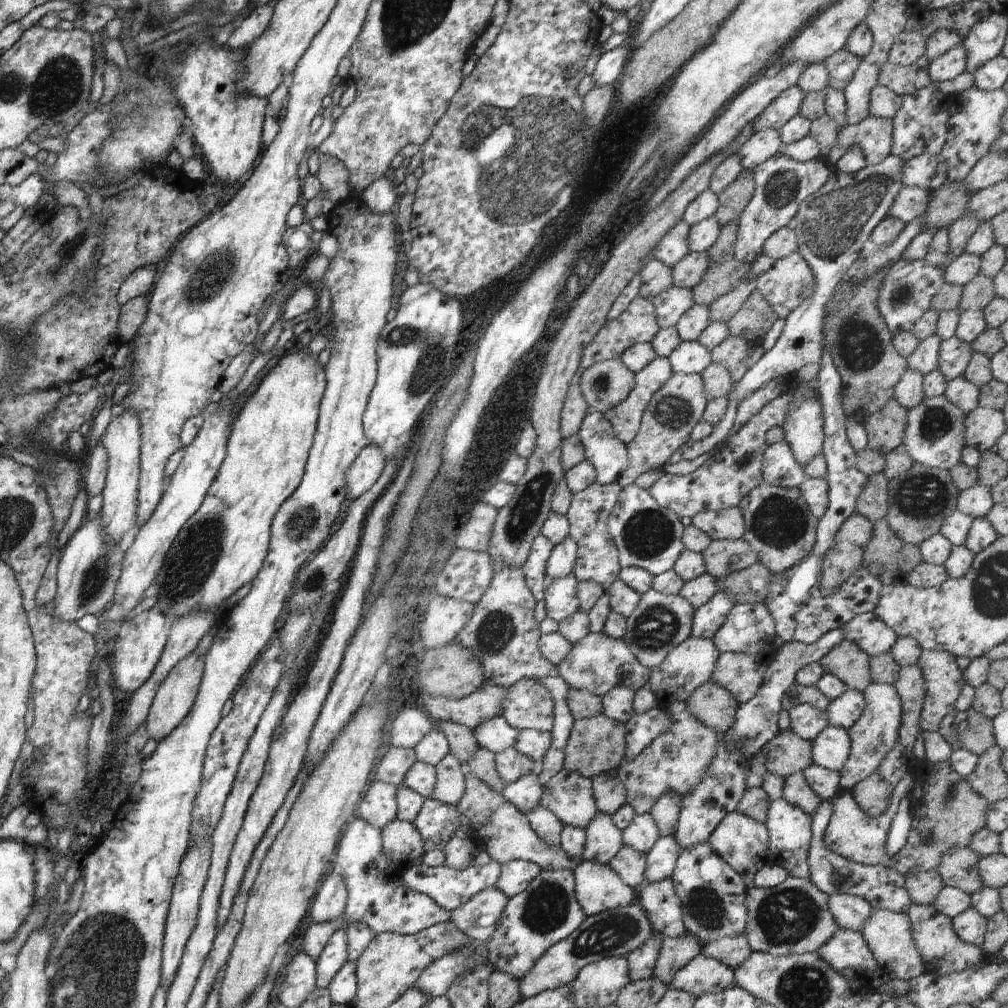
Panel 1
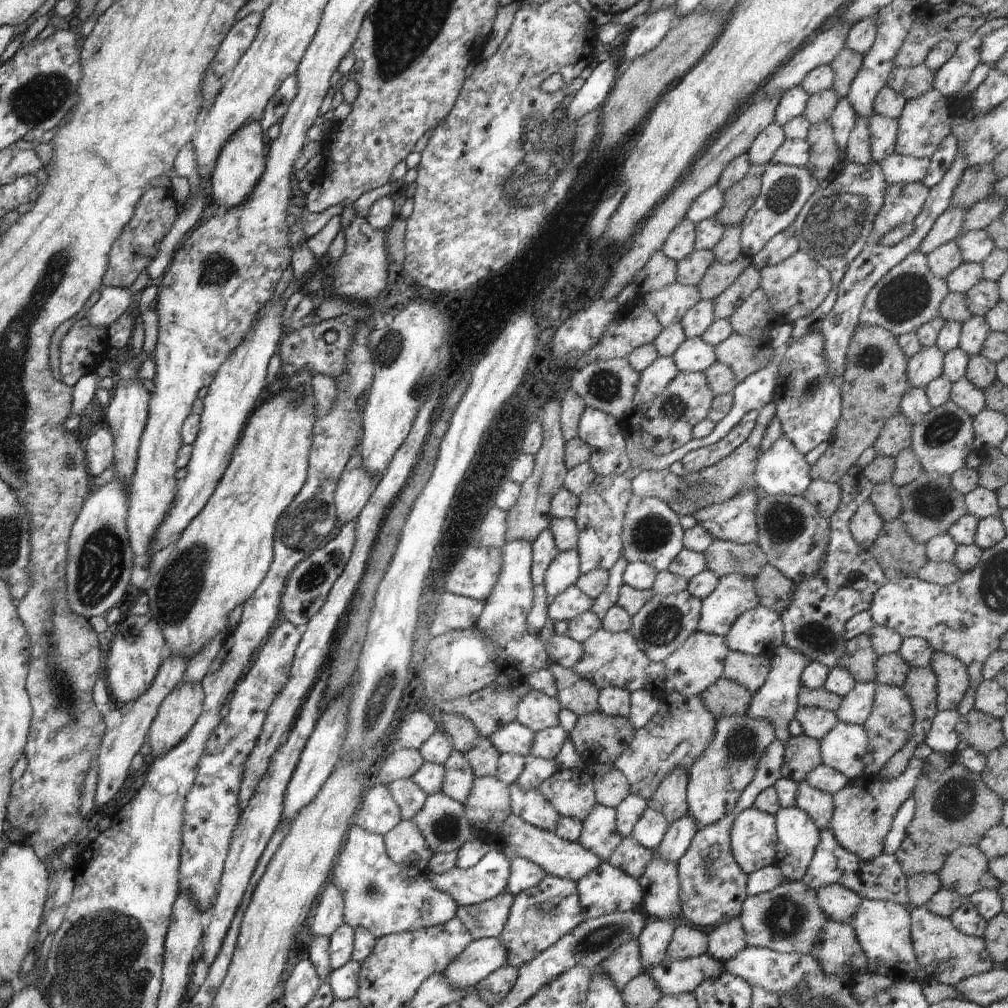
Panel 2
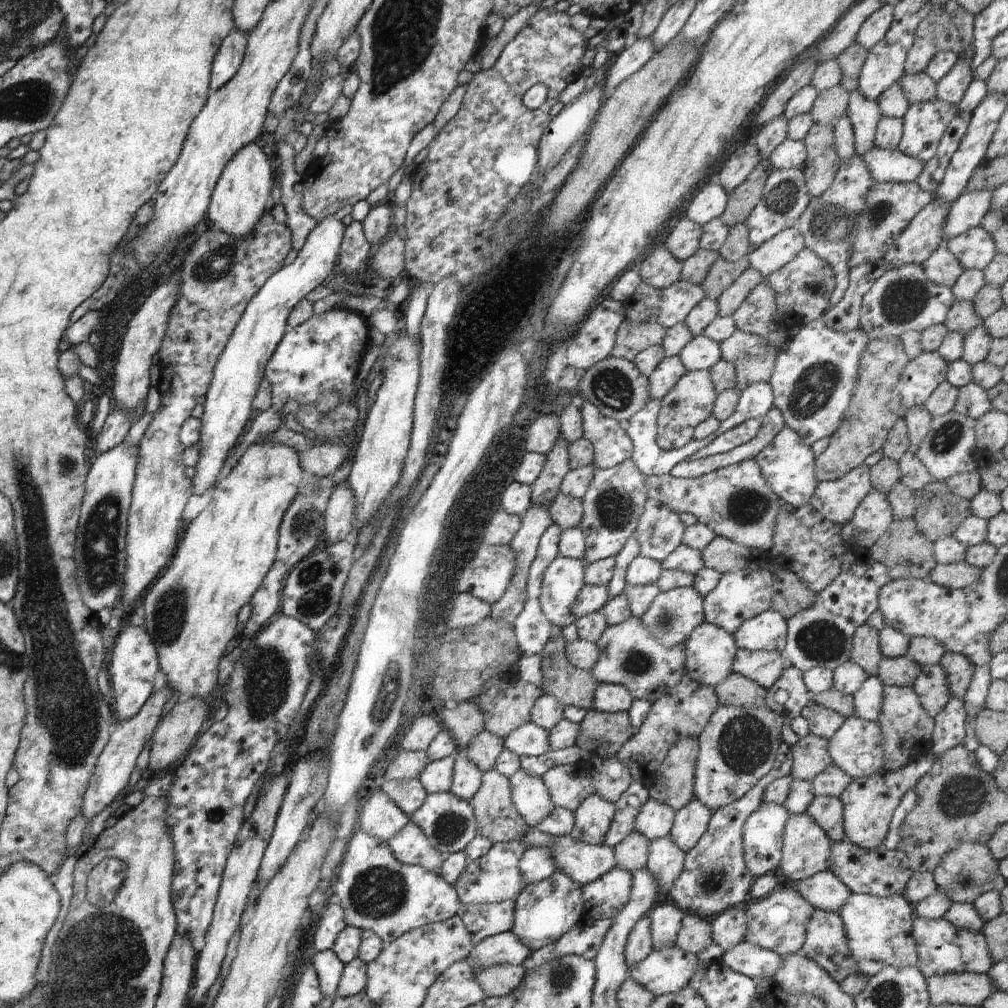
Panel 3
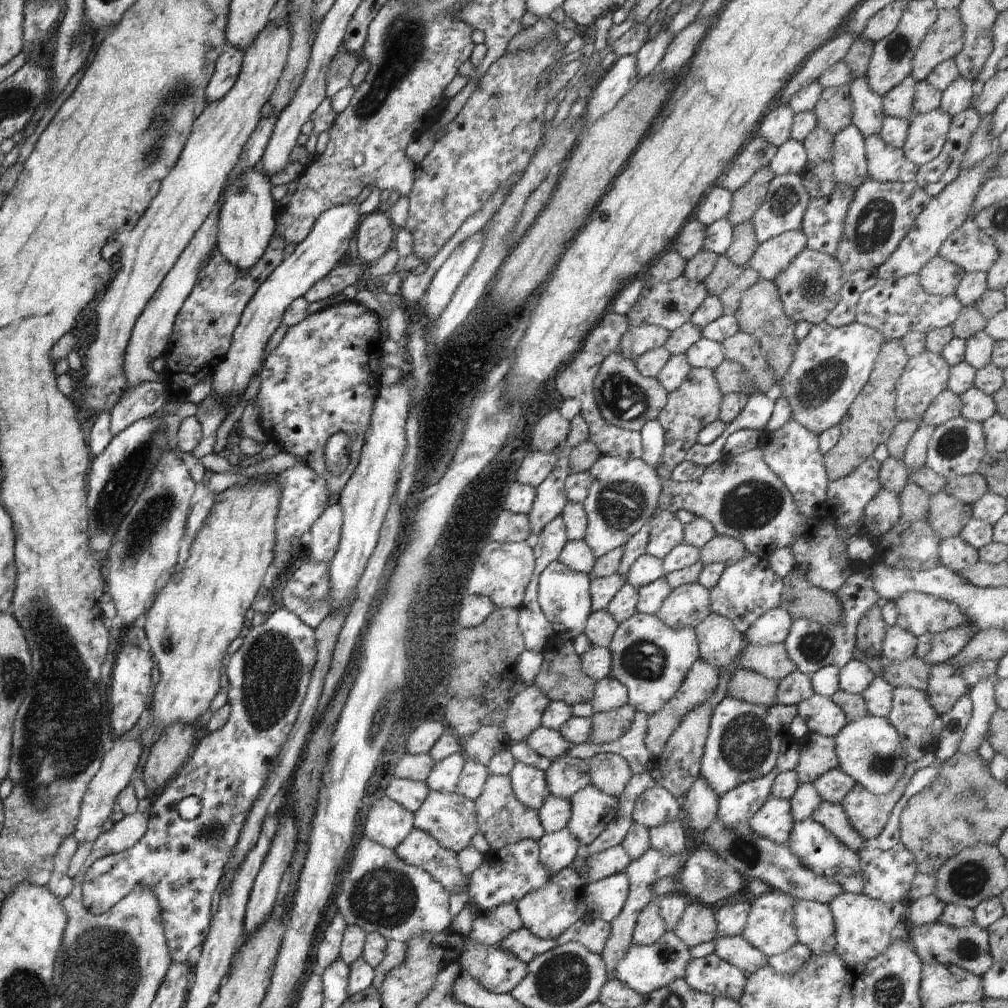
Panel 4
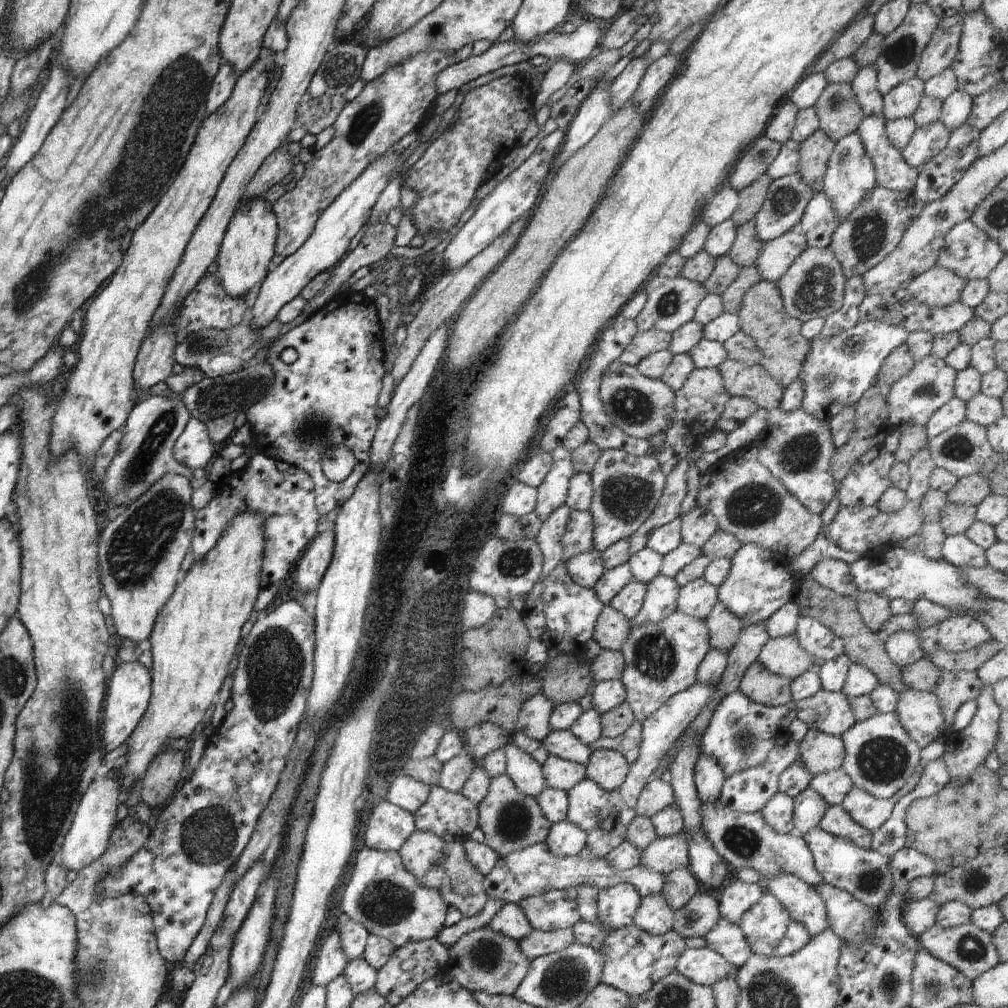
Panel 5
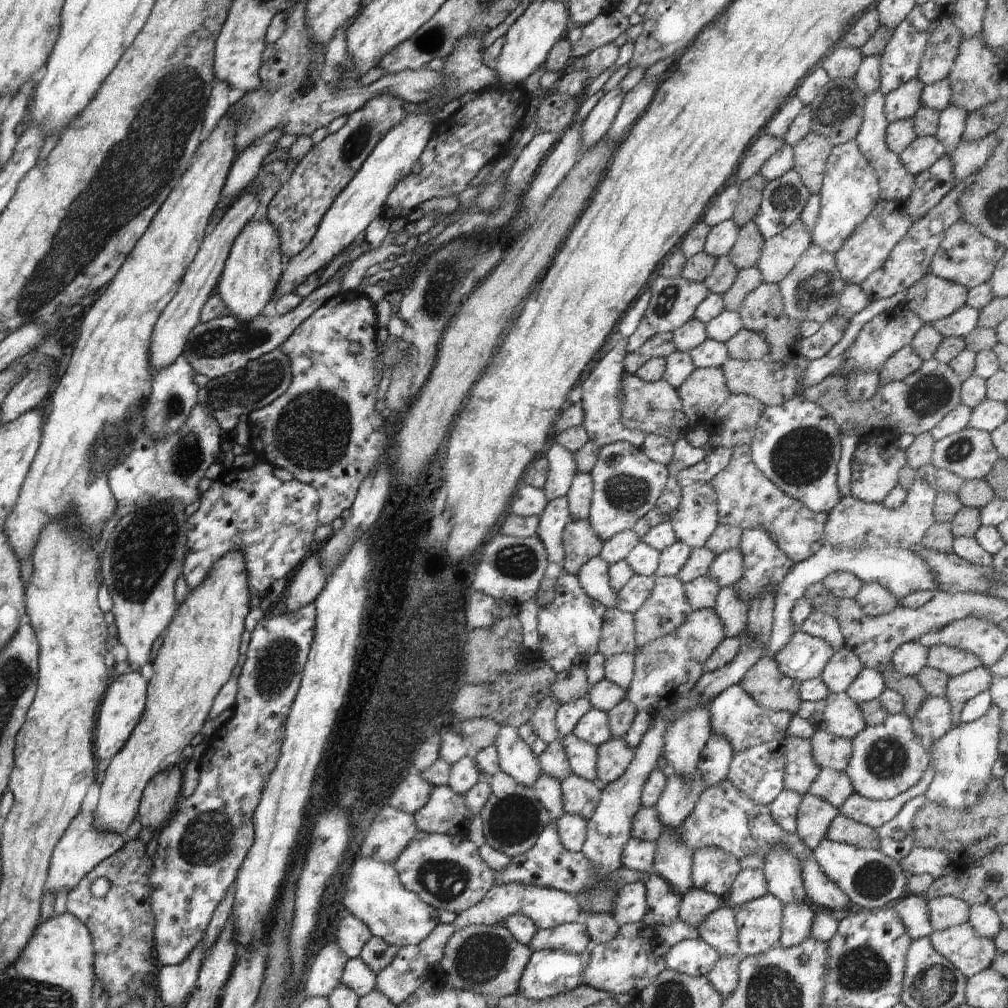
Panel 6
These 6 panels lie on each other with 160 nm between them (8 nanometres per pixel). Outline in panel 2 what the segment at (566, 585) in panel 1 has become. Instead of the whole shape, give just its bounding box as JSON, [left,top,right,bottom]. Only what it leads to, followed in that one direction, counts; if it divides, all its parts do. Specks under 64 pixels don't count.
[547,584,593,622]

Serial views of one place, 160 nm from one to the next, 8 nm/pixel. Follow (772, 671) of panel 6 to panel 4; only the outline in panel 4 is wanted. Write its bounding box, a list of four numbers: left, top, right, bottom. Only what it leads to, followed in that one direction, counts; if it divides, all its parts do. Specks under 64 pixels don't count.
[727,668,778,706]

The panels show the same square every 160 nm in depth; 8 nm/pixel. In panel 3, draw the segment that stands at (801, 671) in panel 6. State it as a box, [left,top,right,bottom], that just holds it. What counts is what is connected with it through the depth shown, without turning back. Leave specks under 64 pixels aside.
[731,649,786,689]

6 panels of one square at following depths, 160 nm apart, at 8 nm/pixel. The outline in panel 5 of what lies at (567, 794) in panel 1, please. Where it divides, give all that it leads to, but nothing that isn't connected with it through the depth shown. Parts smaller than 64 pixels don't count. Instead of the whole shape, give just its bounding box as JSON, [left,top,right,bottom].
[541,755,587,792]

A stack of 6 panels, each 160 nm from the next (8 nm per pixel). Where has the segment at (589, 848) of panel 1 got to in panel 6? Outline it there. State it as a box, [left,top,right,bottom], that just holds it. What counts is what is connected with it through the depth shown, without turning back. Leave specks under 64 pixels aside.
[561,775,601,821]

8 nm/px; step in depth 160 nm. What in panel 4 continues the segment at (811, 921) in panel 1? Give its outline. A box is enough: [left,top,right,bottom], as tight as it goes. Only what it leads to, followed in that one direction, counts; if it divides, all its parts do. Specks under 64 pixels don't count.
[741,890,798,958]

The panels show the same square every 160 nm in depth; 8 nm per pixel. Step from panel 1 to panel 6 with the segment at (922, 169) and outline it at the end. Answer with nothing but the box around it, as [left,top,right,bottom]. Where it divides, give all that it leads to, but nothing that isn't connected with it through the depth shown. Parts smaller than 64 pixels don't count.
[855,90,915,202]

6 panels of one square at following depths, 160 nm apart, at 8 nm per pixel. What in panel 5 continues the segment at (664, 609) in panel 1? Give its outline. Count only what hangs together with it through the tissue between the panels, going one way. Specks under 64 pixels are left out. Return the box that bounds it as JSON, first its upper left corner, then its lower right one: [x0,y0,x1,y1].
[676,577,718,621]

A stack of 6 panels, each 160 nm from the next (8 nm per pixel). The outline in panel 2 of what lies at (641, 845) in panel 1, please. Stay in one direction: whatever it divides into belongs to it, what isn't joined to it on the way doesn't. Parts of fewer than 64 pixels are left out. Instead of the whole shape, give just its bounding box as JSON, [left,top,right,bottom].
[628,809,669,851]

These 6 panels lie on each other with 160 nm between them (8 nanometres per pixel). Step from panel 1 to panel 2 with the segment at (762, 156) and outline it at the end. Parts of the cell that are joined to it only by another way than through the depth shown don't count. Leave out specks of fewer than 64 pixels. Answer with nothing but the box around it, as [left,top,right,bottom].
[747,123,786,165]

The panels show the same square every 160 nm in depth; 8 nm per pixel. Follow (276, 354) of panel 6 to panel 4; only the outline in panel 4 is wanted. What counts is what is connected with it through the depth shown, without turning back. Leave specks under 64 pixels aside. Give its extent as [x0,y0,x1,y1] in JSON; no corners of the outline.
[191,390,235,458]

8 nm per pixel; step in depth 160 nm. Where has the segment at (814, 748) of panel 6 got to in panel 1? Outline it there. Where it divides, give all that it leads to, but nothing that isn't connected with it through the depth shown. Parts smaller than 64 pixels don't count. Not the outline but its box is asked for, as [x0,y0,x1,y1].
[761,729,812,779]

